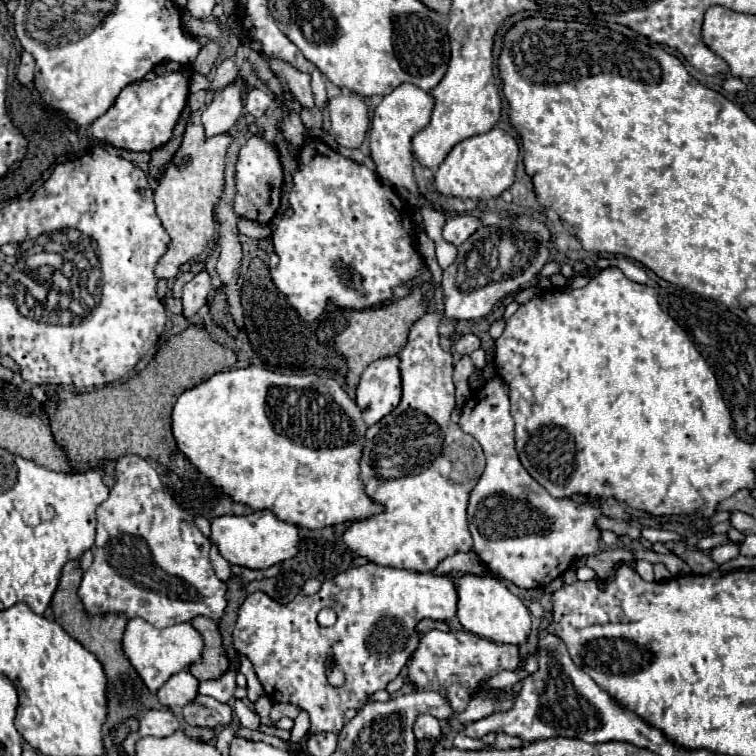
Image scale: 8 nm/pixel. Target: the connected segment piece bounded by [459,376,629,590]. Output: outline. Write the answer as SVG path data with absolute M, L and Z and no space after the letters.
M499 376L463 406L459 426L463 432L473 434L487 456L485 472L471 492L467 510L473 550L493 574L513 582L517 588L531 590L545 586L559 578L575 558L597 554L601 532L595 520L601 514L619 520L629 518L619 502L603 502L601 508L595 508L591 504L577 504L571 498L553 498L529 476L517 458L509 388Z

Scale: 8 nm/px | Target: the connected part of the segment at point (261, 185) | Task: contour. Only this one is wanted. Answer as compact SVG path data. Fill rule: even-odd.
M259 134L251 136L241 146L235 162L235 198L233 198L235 214L259 224L269 224L279 210L281 188L283 188L283 166L275 144L267 142Z

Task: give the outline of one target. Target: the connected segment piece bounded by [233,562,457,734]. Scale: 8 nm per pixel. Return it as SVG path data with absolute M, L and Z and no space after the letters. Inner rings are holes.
M369 562L359 568L349 568L331 580L325 580L321 590L313 596L297 594L289 604L279 604L265 592L249 594L243 606L239 608L239 618L233 630L233 646L253 662L255 674L269 698L277 702L297 704L299 708L309 712L311 716L309 734L313 732L337 734L345 724L343 712L347 708L355 710L363 708L367 704L367 698L373 692L383 690L393 678L397 678L399 672L403 670L401 666L409 662L411 652L415 652L419 644L415 624L423 618L449 620L455 616L455 612L457 612L457 590L453 578L437 574L417 574ZM321 608L333 608L337 612L339 620L335 626L331 628L319 626L317 614ZM327 656L331 656L335 666L345 674L345 682L341 688L335 688L327 682L325 676Z

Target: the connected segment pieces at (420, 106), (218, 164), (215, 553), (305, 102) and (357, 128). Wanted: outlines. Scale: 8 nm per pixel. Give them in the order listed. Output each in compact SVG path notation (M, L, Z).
M401 84L391 94L383 96L379 106L373 112L371 120L371 132L369 132L369 148L371 158L377 166L377 174L389 184L389 186L403 186L413 196L419 196L417 180L413 176L413 154L411 154L411 138L421 128L425 128L431 120L433 110L433 98L431 94L423 92L421 88L413 84Z
M187 124L183 134L183 142L175 152L173 160L165 168L155 192L153 200L157 206L157 216L167 230L171 244L167 252L159 258L155 266L157 278L175 278L181 264L199 256L209 244L215 232L215 204L221 196L223 188L223 170L225 170L225 152L231 144L231 134L219 134L213 138L203 136L201 124Z
M213 544L211 546L211 566L213 566L213 570L215 570L215 574L217 574L217 578L219 580L227 580L229 576L231 576L231 570L229 570L229 562L219 554L219 550L217 550L217 546Z
M269 60L271 70L279 76L279 80L285 84L285 88L289 88L295 98L301 102L301 106L305 108L313 108L315 106L315 98L311 92L311 76L305 72L297 72L293 66L281 62L281 60Z
M341 94L329 100L331 128L329 134L343 148L359 148L369 130L369 110L361 96Z

